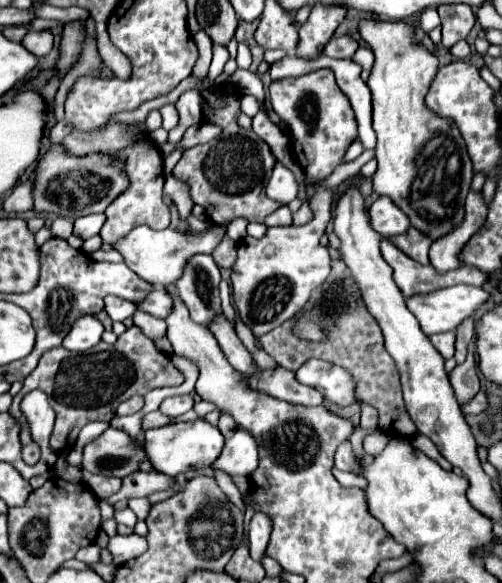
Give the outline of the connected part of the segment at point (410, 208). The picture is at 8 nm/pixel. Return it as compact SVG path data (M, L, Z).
M362 20L360 36L374 50L374 66L368 78L374 106L374 132L378 136L378 170L372 176L376 194L388 196L410 220L410 224L438 240L464 220L464 202L472 180L472 162L464 140L452 122L436 118L424 106L424 94L438 72L438 58L412 42L412 28L404 22Z

